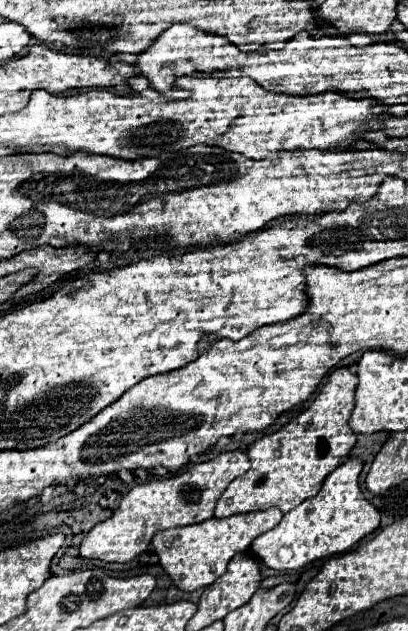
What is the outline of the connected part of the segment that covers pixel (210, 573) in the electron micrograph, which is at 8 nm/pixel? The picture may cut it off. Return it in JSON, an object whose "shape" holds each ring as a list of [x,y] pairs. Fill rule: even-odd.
{"shape":[[[269,508],[263,512],[247,512],[247,514],[233,514],[229,518],[209,518],[195,526],[177,526],[169,530],[161,530],[153,536],[151,546],[155,554],[159,556],[159,564],[163,570],[171,576],[173,584],[179,590],[193,592],[199,588],[211,586],[227,568],[229,560],[245,552],[249,544],[265,534],[267,530],[275,528],[283,518],[283,512],[279,508]]]}

